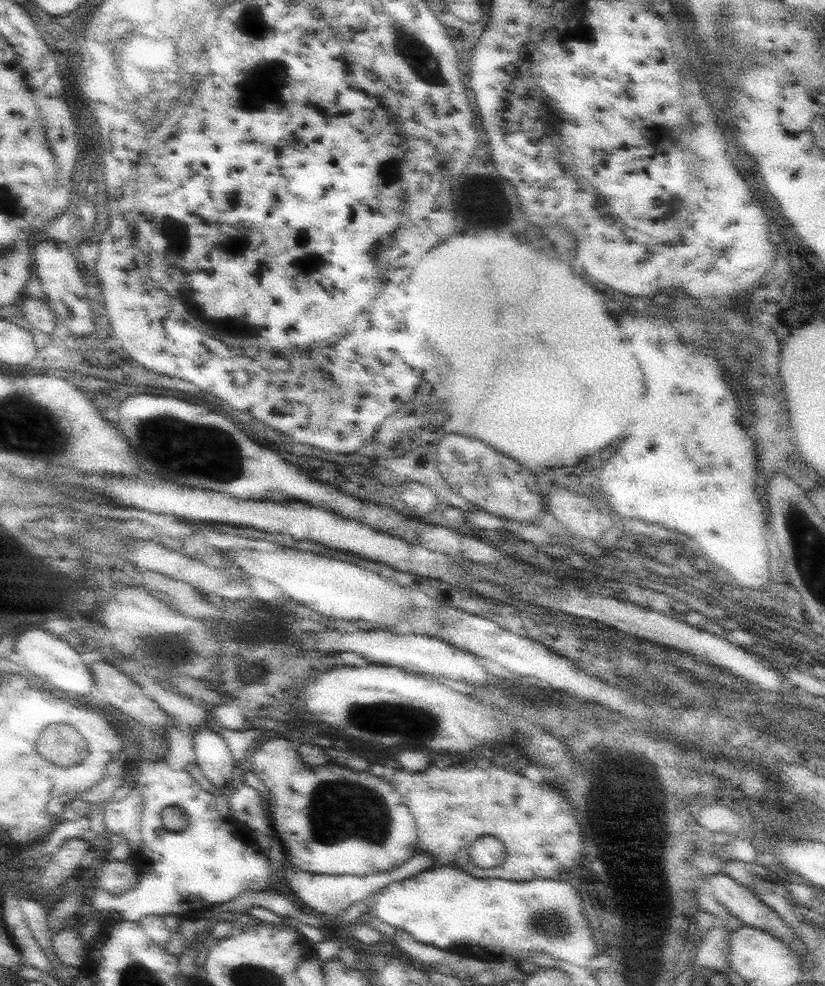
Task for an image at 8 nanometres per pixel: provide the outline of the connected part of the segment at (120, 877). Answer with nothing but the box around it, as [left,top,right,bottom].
[97,856,139,894]

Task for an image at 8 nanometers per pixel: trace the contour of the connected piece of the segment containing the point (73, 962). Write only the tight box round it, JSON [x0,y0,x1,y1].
[51,928,85,970]

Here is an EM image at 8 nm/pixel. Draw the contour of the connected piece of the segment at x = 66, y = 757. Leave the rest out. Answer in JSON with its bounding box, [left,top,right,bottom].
[35,724,87,768]

